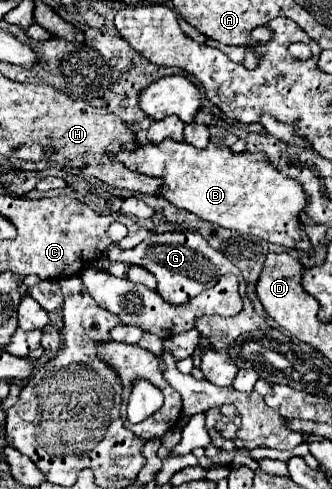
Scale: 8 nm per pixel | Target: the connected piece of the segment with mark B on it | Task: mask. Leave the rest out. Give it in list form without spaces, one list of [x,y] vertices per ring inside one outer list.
[[[167,140],[139,146],[139,150],[133,152],[123,150],[123,154],[117,154],[113,160],[119,160],[129,170],[163,178],[163,198],[211,224],[255,234],[285,248],[297,248],[307,254],[313,252],[307,234],[301,230],[301,212],[307,204],[301,184],[281,174],[261,152],[235,154],[225,144],[209,144],[199,150],[187,142]]]

